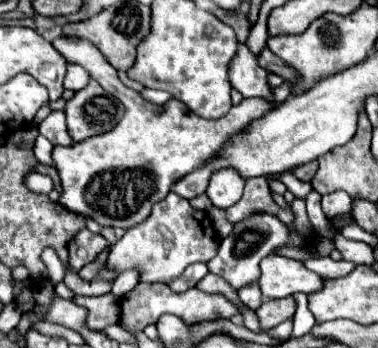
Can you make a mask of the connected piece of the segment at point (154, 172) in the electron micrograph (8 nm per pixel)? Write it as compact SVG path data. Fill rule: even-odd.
M59 36L51 44L67 58L67 62L83 66L93 80L117 96L125 106L123 120L111 132L71 146L55 146L51 154L61 178L59 204L71 212L93 218L101 226L127 230L133 224L143 222L153 204L163 200L179 178L217 158L233 136L275 108L275 104L267 104L267 100L243 98L243 102L233 106L225 116L207 120L199 118L175 98L163 106L155 106L139 92L121 84L117 70L107 64L107 58L95 48L95 44L71 36Z

